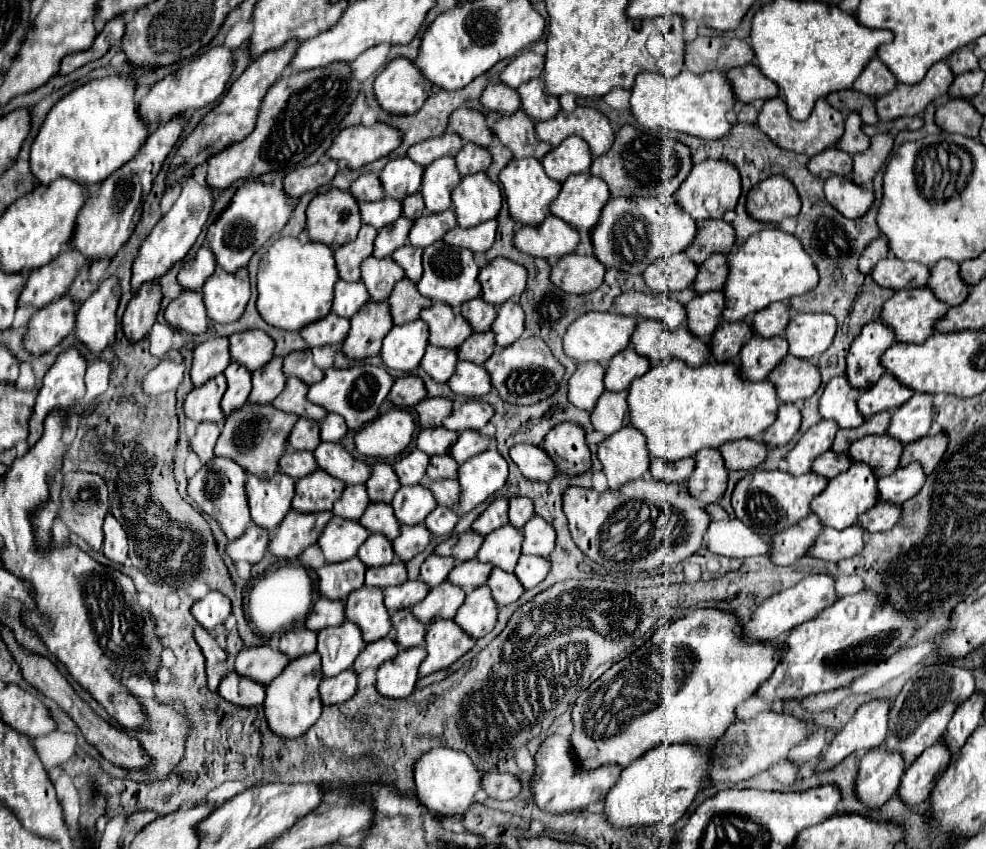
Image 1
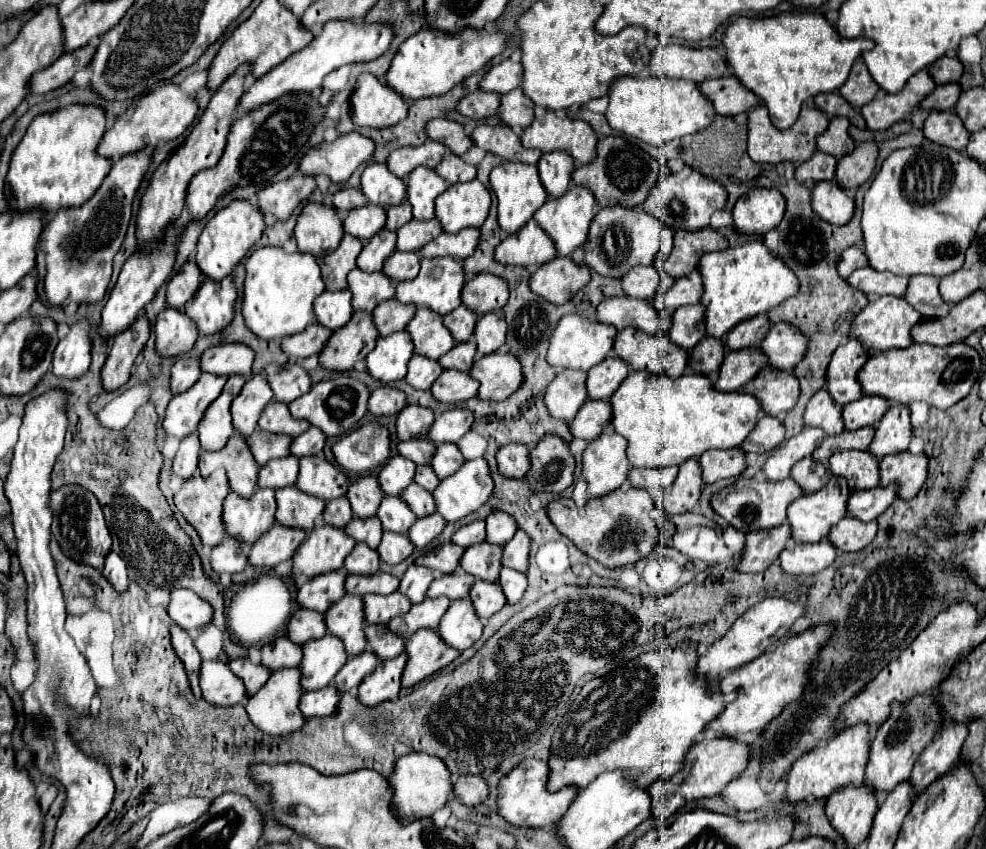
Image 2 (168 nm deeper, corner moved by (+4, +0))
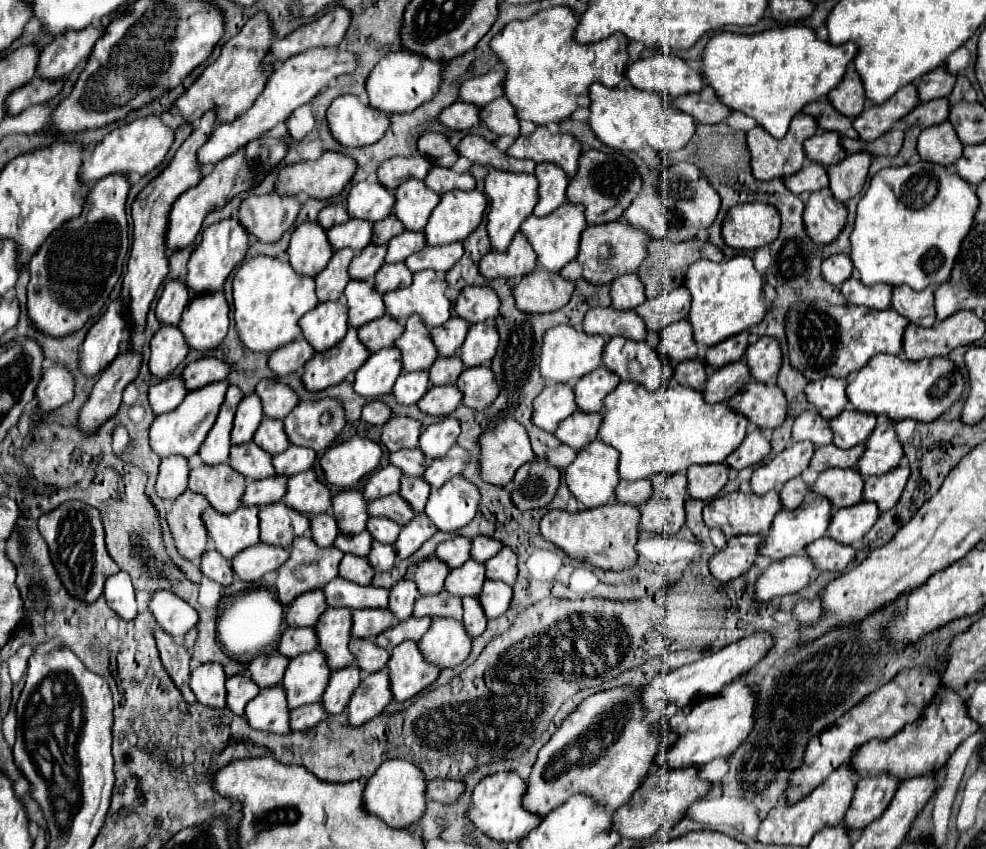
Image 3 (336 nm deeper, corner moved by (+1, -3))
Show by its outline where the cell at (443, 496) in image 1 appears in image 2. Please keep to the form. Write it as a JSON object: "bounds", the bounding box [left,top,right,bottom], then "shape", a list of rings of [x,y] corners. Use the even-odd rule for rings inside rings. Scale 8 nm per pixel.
{"bounds":[401,483,435,517],"shape":[[[411,483],[411,485],[401,493],[401,497],[409,503],[409,507],[413,509],[413,513],[415,513],[417,517],[427,517],[427,515],[435,513],[433,493],[427,493],[427,489],[423,489],[421,485]]]}

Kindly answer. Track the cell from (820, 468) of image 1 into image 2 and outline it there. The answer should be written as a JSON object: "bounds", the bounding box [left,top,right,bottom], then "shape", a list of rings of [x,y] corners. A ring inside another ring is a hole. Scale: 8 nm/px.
{"bounds":[791,457,831,495],"shape":[[[805,457],[791,469],[791,477],[803,487],[803,493],[809,495],[819,491],[829,481],[831,475],[827,473],[825,463],[819,463],[819,461],[815,463],[813,457]]]}

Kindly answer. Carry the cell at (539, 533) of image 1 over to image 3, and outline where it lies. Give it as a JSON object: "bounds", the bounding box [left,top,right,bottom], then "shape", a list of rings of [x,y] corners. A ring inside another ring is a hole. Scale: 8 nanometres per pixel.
{"bounds":[484,548,518,586],"shape":[[[502,548],[496,556],[484,562],[486,578],[488,580],[502,580],[508,586],[514,586],[518,568],[516,568],[516,554],[510,548]]]}

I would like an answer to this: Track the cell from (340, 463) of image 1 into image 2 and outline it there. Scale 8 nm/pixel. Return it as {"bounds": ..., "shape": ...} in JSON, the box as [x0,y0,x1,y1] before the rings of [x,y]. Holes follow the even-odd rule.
{"bounds":[297,453,349,501],"shape":[[[323,453],[315,457],[303,457],[301,471],[297,477],[297,487],[309,495],[323,497],[327,501],[341,497],[347,493],[349,479],[347,475],[333,463],[329,463]]]}

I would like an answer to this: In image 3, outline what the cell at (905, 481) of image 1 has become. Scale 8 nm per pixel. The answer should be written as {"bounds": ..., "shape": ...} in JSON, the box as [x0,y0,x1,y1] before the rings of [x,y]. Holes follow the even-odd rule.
{"bounds":[828,502,878,544],"shape":[[[860,502],[850,508],[834,510],[828,524],[828,536],[838,544],[858,544],[878,520],[878,508],[874,506],[876,504]]]}

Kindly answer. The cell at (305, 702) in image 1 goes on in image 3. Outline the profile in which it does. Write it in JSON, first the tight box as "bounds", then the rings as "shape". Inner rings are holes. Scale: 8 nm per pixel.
{"bounds":[246,686,290,734],"shape":[[[282,686],[260,690],[260,694],[246,706],[246,720],[254,730],[288,734],[290,732],[288,718],[290,710]]]}

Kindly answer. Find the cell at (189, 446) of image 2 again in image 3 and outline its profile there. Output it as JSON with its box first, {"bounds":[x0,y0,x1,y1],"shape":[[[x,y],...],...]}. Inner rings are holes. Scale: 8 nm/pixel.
{"bounds":[156,456,188,500],"shape":[[[168,456],[160,460],[158,480],[156,480],[156,494],[162,500],[174,500],[182,492],[186,492],[186,480],[188,480],[188,462],[182,456]]]}

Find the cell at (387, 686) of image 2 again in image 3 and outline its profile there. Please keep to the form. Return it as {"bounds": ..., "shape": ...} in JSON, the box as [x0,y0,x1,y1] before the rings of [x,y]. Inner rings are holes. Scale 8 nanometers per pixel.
{"bounds":[346,672,392,726],"shape":[[[386,672],[364,674],[360,686],[354,690],[346,714],[350,726],[362,726],[364,722],[378,716],[392,702],[390,680]]]}

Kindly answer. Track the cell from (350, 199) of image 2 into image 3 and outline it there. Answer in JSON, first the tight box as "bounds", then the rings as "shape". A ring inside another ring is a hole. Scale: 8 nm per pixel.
{"bounds":[318,204,350,230],"shape":[[[330,204],[330,206],[326,206],[320,214],[318,214],[318,224],[324,228],[324,230],[328,230],[328,228],[332,228],[332,226],[336,226],[336,224],[344,224],[350,216],[346,216],[348,212],[346,212],[346,208],[344,208],[344,204]]]}

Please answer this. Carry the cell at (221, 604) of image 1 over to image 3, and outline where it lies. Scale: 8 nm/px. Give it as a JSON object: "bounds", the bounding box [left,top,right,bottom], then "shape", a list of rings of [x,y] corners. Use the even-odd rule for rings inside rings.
{"bounds":[148,590,198,638],"shape":[[[158,590],[152,596],[152,602],[148,604],[150,612],[154,614],[156,622],[160,624],[160,628],[164,632],[168,632],[172,638],[182,638],[190,628],[194,628],[198,624],[198,614],[196,610],[180,600],[178,596],[174,596],[168,590]]]}

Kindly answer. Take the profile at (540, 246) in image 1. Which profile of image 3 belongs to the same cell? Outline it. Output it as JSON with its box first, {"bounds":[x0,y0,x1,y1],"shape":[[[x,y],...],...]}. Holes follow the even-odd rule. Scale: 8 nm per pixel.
{"bounds":[478,232,536,280],"shape":[[[518,232],[506,252],[488,252],[480,264],[478,270],[488,280],[494,278],[508,278],[508,280],[520,280],[522,276],[530,274],[536,268],[536,256],[530,248],[528,240]]]}

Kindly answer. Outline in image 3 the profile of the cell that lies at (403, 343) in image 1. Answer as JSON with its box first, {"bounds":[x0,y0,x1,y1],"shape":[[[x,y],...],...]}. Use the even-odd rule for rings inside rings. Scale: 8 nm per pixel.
{"bounds":[354,348,402,400],"shape":[[[382,348],[370,354],[370,358],[354,374],[354,392],[372,400],[382,394],[390,394],[394,380],[402,372],[398,348]]]}

